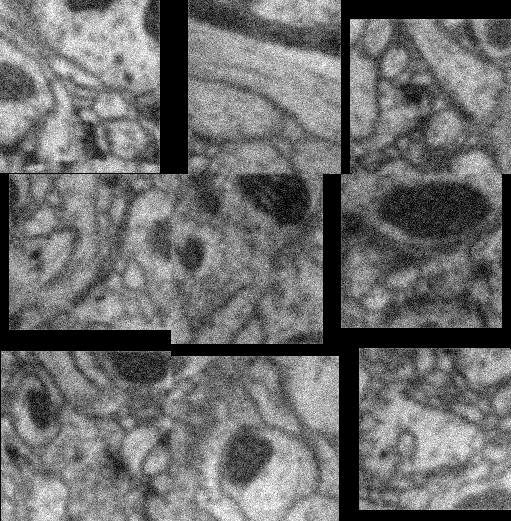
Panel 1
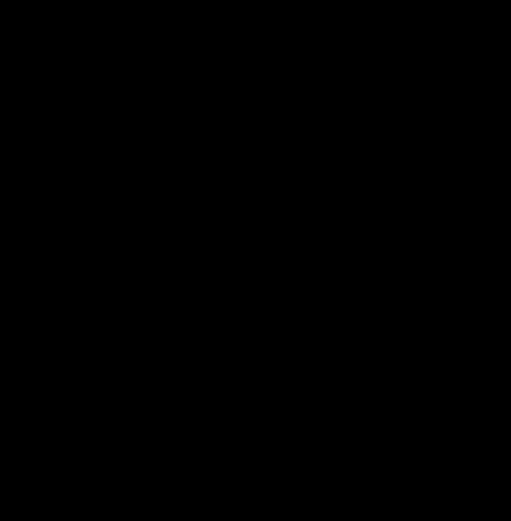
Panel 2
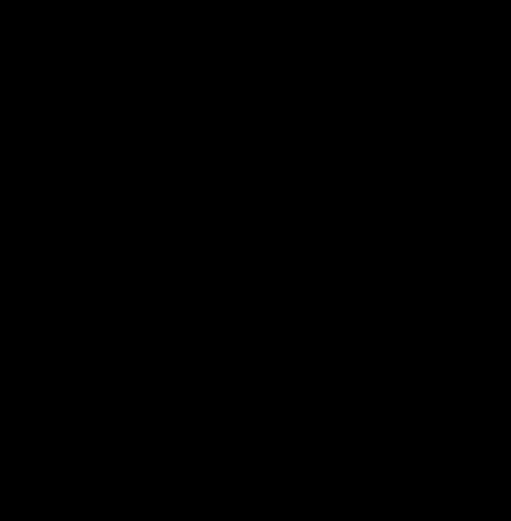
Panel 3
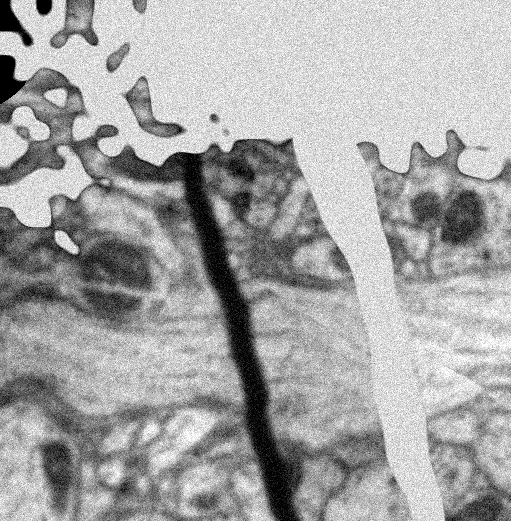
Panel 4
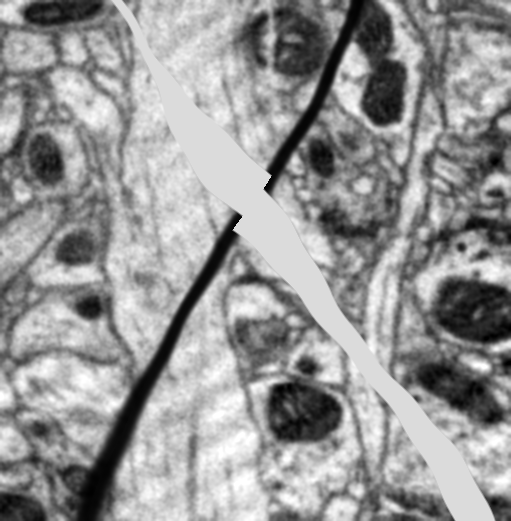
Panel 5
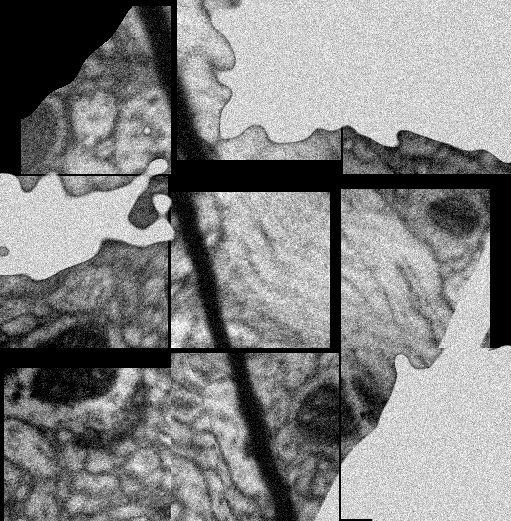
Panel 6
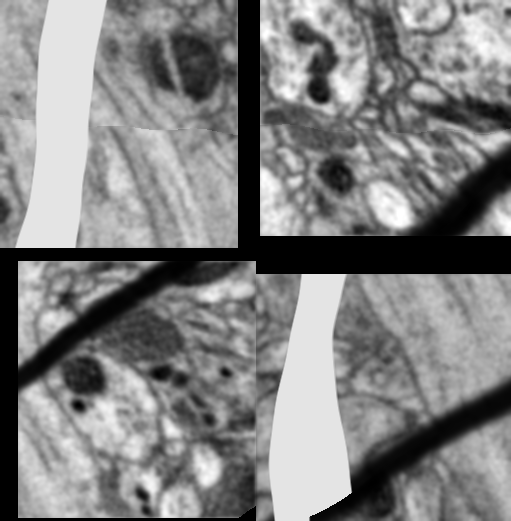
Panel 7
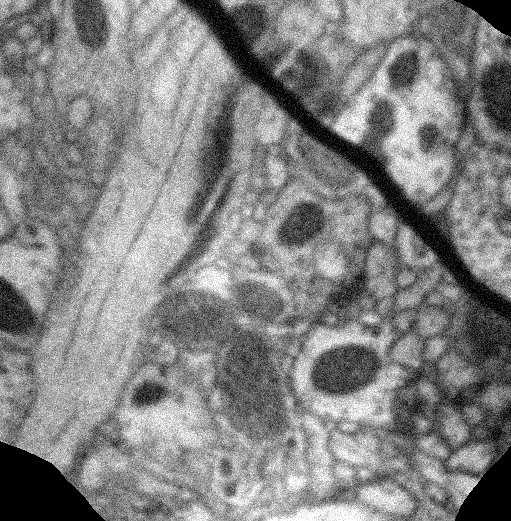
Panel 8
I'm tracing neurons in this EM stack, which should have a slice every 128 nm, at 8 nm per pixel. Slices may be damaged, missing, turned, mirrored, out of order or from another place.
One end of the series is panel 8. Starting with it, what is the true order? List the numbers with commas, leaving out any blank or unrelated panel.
8, 7, 6, 5, 4, 1

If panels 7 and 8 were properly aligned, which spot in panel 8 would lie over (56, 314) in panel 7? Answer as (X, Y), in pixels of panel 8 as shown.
(221, 274)

